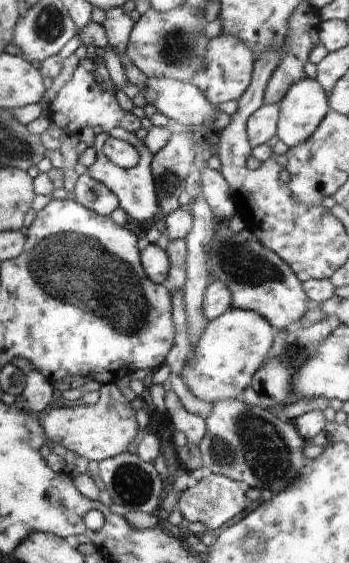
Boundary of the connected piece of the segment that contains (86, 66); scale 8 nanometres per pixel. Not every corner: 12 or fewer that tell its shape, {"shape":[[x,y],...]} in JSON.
{"shape":[[87,56],[49,104],[66,134],[135,133],[106,58]]}

